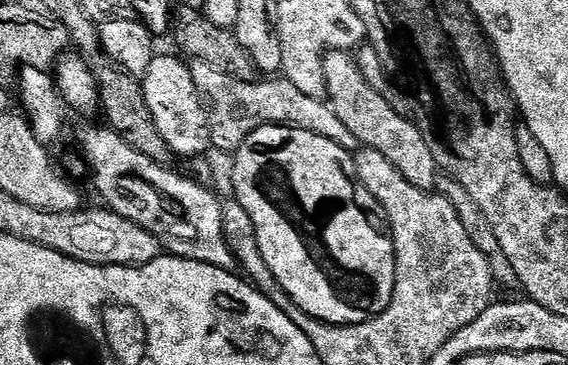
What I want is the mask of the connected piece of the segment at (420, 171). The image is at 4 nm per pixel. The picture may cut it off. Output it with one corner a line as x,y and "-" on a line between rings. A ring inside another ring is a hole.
331,50
324,57
324,76
326,77
326,98
328,105
335,116
348,128
351,139
362,146
376,148
376,152
388,156
390,163
408,180
408,184
416,184
416,188
433,191
438,182
440,167
438,161
432,156
432,148
424,140
417,121
405,118
396,107
387,99
385,93
376,92
368,80
364,80
364,72
360,72
353,53
344,50

